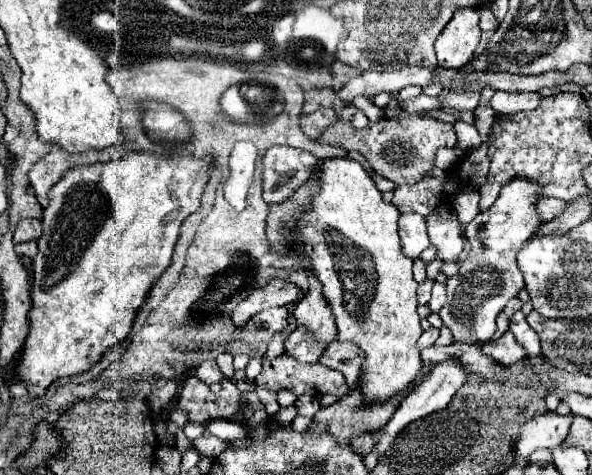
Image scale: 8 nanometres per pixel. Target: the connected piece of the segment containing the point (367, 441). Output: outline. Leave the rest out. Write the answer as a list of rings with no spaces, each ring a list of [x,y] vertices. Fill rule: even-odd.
[[[361,433],[361,435],[355,435],[351,439],[351,447],[359,453],[359,455],[367,455],[371,449],[373,449],[373,435],[371,433]]]

